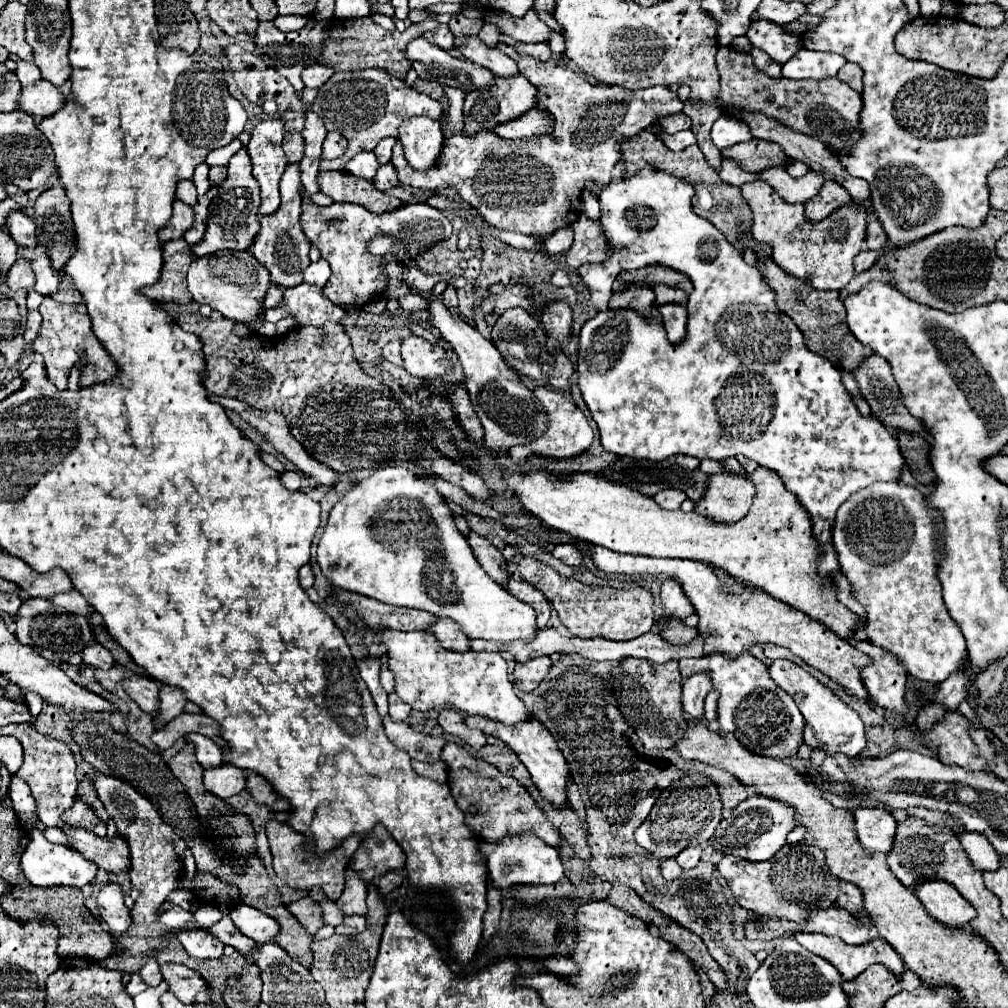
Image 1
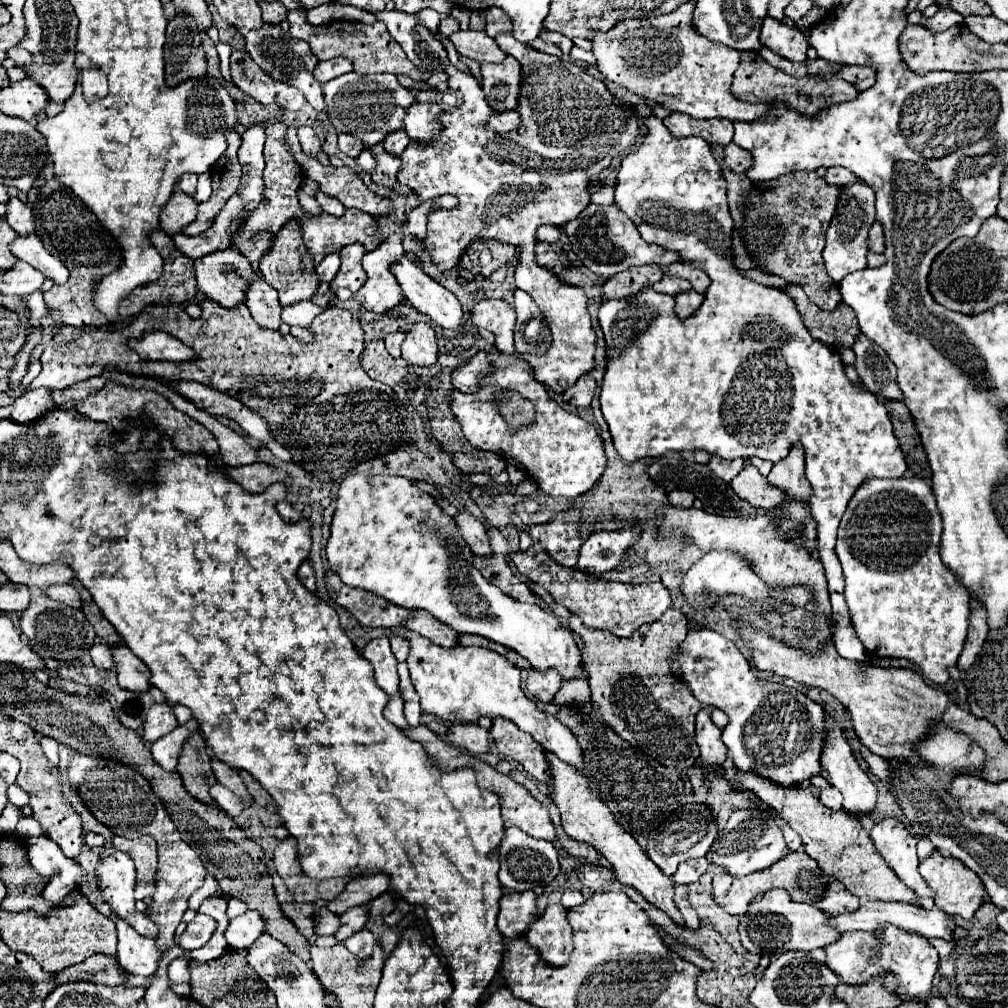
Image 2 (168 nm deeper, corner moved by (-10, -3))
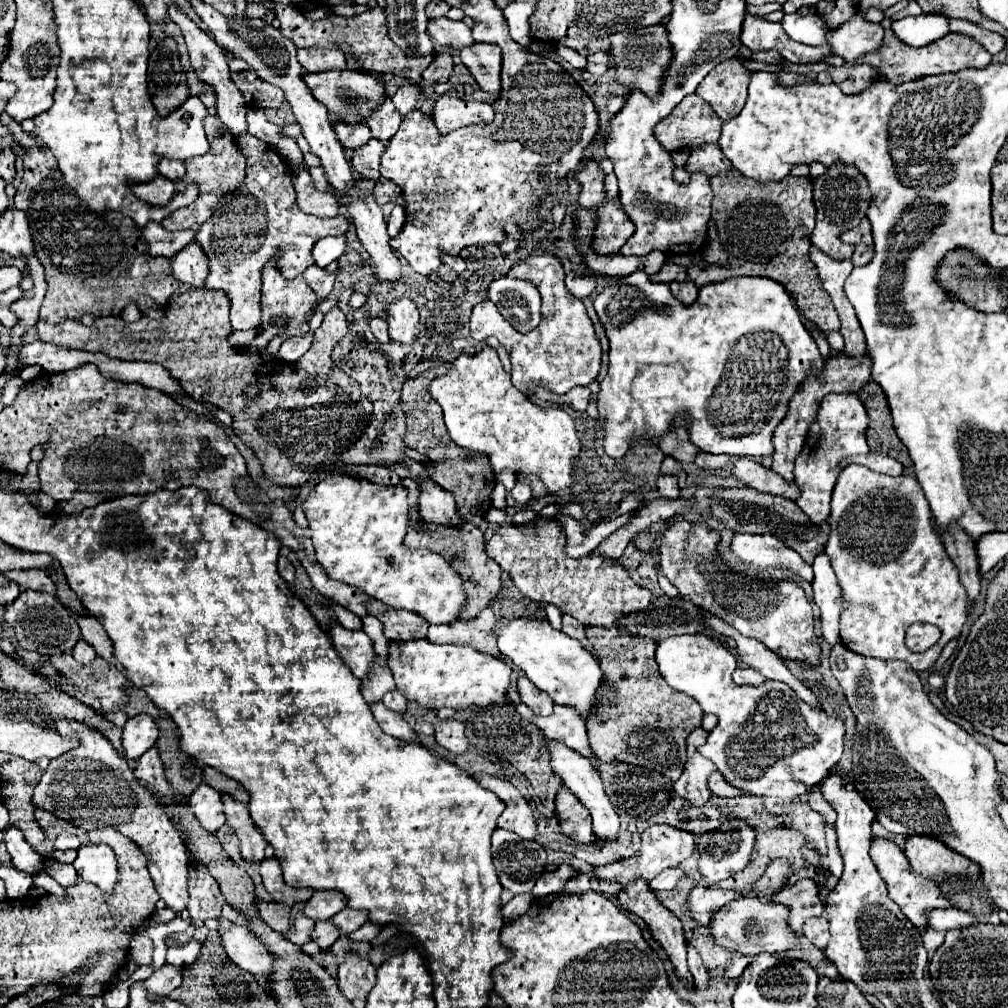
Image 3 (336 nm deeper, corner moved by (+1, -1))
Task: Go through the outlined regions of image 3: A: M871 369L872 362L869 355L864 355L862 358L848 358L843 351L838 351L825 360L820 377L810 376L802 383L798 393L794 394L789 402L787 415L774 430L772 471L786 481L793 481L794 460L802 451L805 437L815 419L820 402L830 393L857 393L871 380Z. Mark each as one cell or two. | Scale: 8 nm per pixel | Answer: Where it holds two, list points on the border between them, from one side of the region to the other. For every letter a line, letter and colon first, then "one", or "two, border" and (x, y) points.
A: one

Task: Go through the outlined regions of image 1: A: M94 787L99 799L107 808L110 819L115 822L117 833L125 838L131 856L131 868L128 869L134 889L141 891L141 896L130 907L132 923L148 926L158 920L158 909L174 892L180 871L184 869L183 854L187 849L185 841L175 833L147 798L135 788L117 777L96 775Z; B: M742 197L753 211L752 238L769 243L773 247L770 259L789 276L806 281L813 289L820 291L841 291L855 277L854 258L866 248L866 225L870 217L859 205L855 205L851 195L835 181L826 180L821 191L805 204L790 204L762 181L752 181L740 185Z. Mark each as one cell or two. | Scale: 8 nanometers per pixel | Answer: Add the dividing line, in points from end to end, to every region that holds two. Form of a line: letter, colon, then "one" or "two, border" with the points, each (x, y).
A: one
B: two, border (804, 204), (804, 213), (811, 221), (820, 220), (845, 204), (850, 203), (854, 205)

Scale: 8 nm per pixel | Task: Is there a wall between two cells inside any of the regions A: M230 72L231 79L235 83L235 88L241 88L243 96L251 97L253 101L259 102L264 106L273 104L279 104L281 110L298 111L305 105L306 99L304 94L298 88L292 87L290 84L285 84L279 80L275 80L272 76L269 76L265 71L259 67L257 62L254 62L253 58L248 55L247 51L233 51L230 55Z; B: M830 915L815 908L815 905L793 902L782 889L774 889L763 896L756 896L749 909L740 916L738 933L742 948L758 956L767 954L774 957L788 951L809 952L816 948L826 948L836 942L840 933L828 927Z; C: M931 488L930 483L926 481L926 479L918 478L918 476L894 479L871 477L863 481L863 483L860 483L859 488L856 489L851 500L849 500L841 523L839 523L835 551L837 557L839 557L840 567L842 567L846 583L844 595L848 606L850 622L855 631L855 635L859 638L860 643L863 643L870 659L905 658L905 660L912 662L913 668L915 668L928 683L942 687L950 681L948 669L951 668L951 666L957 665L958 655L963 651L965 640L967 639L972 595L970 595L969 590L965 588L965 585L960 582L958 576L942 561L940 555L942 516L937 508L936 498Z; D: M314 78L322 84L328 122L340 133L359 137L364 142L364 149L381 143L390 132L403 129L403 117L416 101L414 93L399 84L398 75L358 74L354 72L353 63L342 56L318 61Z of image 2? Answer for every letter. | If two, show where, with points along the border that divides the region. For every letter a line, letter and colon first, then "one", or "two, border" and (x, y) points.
A: one
B: one
C: one
D: two, border (353, 71), (342, 73), (322, 84)

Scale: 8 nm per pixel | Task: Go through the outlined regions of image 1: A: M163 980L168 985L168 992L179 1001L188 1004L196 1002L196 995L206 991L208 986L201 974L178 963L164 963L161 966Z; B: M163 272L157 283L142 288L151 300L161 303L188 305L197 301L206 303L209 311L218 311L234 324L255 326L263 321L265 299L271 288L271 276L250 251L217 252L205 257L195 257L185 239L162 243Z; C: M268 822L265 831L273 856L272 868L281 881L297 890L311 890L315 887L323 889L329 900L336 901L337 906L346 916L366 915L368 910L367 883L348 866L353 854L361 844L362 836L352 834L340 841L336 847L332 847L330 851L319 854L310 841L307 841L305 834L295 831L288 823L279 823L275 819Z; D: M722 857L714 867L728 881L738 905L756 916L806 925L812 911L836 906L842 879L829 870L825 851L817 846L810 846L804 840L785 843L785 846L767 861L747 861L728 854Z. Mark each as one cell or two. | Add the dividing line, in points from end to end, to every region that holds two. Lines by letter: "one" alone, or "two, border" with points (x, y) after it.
A: one
B: two, border (196, 257), (188, 266), (186, 274), (187, 289), (194, 299)
C: two, border (347, 865), (343, 872), (343, 890), (336, 900)
D: one

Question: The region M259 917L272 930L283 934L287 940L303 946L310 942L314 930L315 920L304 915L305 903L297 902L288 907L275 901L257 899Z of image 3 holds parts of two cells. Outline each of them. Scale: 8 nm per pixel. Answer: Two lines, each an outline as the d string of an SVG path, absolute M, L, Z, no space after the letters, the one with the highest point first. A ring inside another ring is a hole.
M257 899L259 917L279 934L287 935L290 928L291 907L275 901Z
M303 902L291 906L290 928L286 935L287 940L301 947L310 942L315 925L315 920L304 915L304 908Z

